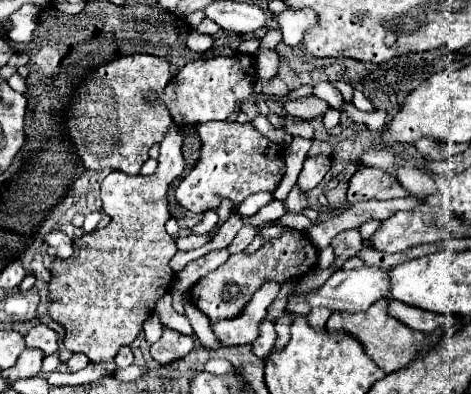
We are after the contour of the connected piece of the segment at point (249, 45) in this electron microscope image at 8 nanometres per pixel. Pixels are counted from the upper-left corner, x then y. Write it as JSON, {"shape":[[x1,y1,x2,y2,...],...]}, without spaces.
{"shape":[[250,37,250,39,244,39,240,45,238,45,238,53,244,53,244,55,256,55,258,47,260,47,260,41,258,37]]}

